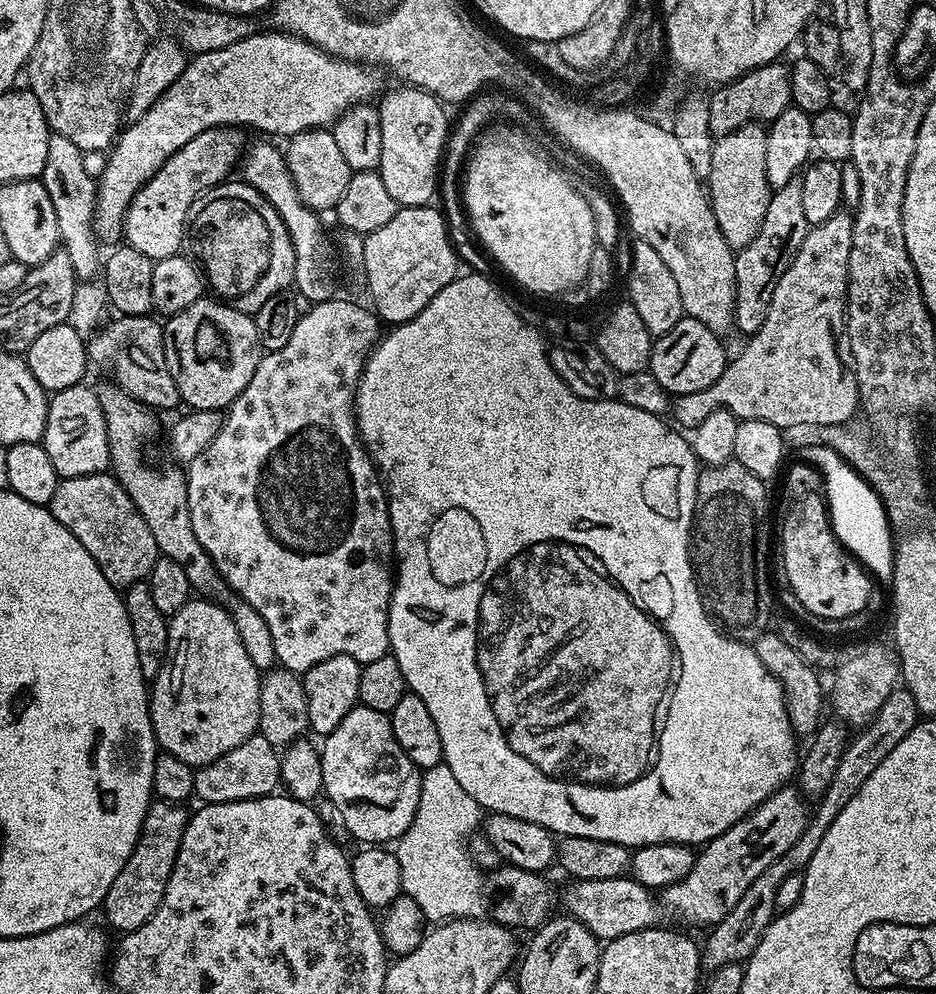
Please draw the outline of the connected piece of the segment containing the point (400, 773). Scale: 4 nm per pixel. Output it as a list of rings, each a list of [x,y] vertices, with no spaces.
[[[354,707],[322,744],[322,792],[336,807],[345,830],[364,846],[388,846],[399,840],[414,822],[422,772],[398,746],[391,719],[378,710]]]

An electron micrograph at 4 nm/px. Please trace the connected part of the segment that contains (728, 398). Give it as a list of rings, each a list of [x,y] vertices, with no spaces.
[[[841,210],[830,214],[826,222],[809,227],[798,254],[794,254],[794,262],[790,262],[778,286],[774,286],[774,298],[770,302],[766,322],[762,322],[762,326],[749,339],[752,341],[737,356],[729,359],[722,378],[718,378],[714,386],[694,390],[694,394],[682,394],[671,401],[671,415],[676,415],[675,423],[681,429],[695,429],[708,414],[720,408],[728,410],[738,421],[770,422],[781,430],[800,428],[803,424],[847,424],[855,417],[852,415],[858,412],[860,391],[856,388],[855,379],[849,373],[848,376],[844,373],[846,360],[840,357],[840,348],[836,345],[836,336],[843,337],[846,332],[853,219],[851,211]]]

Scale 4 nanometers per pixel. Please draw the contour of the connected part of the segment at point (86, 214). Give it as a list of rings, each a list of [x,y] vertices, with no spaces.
[[[49,135],[46,146],[46,166],[42,183],[46,186],[46,194],[50,194],[50,202],[54,205],[54,214],[58,218],[60,244],[70,254],[70,263],[74,266],[77,281],[97,279],[102,268],[101,241],[92,229],[92,219],[96,213],[96,186],[97,181],[88,173],[86,153],[70,138]]]

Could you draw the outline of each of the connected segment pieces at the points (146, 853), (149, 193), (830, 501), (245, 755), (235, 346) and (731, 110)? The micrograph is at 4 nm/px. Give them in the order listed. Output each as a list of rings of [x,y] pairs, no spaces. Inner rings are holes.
[[[156,800],[149,806],[138,842],[102,901],[102,913],[109,926],[117,928],[117,933],[138,930],[138,926],[145,924],[163,902],[174,862],[178,858],[178,846],[188,825],[189,813],[184,810],[181,805],[167,804],[165,800]]]
[[[235,127],[211,128],[198,138],[190,138],[178,154],[171,156],[163,166],[134,194],[130,206],[126,210],[126,218],[122,229],[123,239],[127,247],[138,250],[138,254],[146,254],[153,262],[162,258],[170,258],[181,251],[180,243],[186,240],[188,227],[188,211],[209,188],[223,184],[229,179],[232,167],[237,167],[246,143],[239,136]]]
[[[815,442],[807,443],[799,448],[796,456],[822,474],[822,490],[836,537],[878,584],[880,582],[884,588],[891,587],[896,542],[892,540],[894,534],[884,504],[872,487],[836,451]]]
[[[259,734],[246,738],[242,746],[234,746],[214,762],[196,769],[194,796],[201,805],[242,802],[250,798],[273,795],[281,787],[281,753]]]
[[[201,298],[186,310],[176,316],[167,317],[164,349],[166,350],[166,366],[178,386],[181,401],[189,409],[197,412],[215,412],[227,409],[246,390],[250,378],[254,378],[254,370],[258,366],[262,349],[255,319],[236,308],[231,308],[231,303],[221,302],[219,299]]]
[[[784,62],[752,68],[738,79],[721,84],[709,93],[709,128],[713,137],[732,133],[749,122],[770,122],[792,104],[792,73]]]

